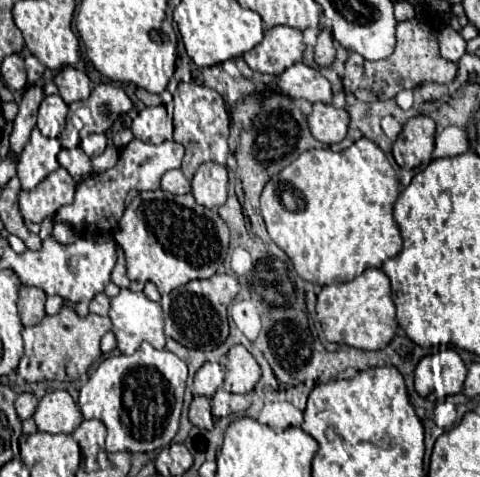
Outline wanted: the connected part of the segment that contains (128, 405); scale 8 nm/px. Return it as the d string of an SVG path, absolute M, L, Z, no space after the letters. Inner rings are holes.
M143 343L133 355L115 353L101 361L101 365L91 373L87 383L79 393L79 409L85 419L99 419L107 427L105 449L109 453L129 451L129 453L149 453L155 449L169 447L171 439L177 435L183 393L187 381L187 365L167 349L155 349L151 343Z

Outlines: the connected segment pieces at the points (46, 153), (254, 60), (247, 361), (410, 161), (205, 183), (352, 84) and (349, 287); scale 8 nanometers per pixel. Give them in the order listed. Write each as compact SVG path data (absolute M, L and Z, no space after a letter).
M37 129L31 133L31 139L17 161L17 177L21 179L21 187L25 191L37 187L49 173L59 167L59 151L61 143L58 138L47 139Z
M279 25L265 31L265 37L259 45L243 55L245 63L259 73L281 75L293 63L299 63L305 51L303 35L299 29Z
M235 345L227 353L225 369L227 373L223 389L229 393L249 393L261 379L261 369L257 361L243 345Z
M411 117L397 141L393 143L393 157L403 169L423 169L431 161L435 143L435 123L431 117Z
M203 163L193 181L193 197L203 207L221 207L227 199L227 167L219 163Z
M411 19L411 21L399 23L397 47L389 57L385 57L381 61L367 61L361 55L351 53L343 67L341 79L349 85L349 91L355 97L359 97L363 101L379 101L379 99L391 99L399 91L413 89L425 81L449 83L449 81L453 81L455 73L457 73L457 65L445 61L439 55L439 43L437 43L435 31L419 19Z
M365 269L353 281L323 287L317 295L317 321L331 343L345 343L367 351L387 347L399 327L389 277L381 269Z

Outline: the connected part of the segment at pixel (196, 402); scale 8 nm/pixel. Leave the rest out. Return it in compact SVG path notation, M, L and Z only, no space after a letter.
M193 397L189 405L189 421L201 429L213 429L211 403L207 397Z

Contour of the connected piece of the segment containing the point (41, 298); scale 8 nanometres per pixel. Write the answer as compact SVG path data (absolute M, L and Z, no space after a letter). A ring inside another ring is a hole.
M21 285L17 307L19 307L21 323L25 327L37 325L45 317L45 291L41 291L37 287Z

